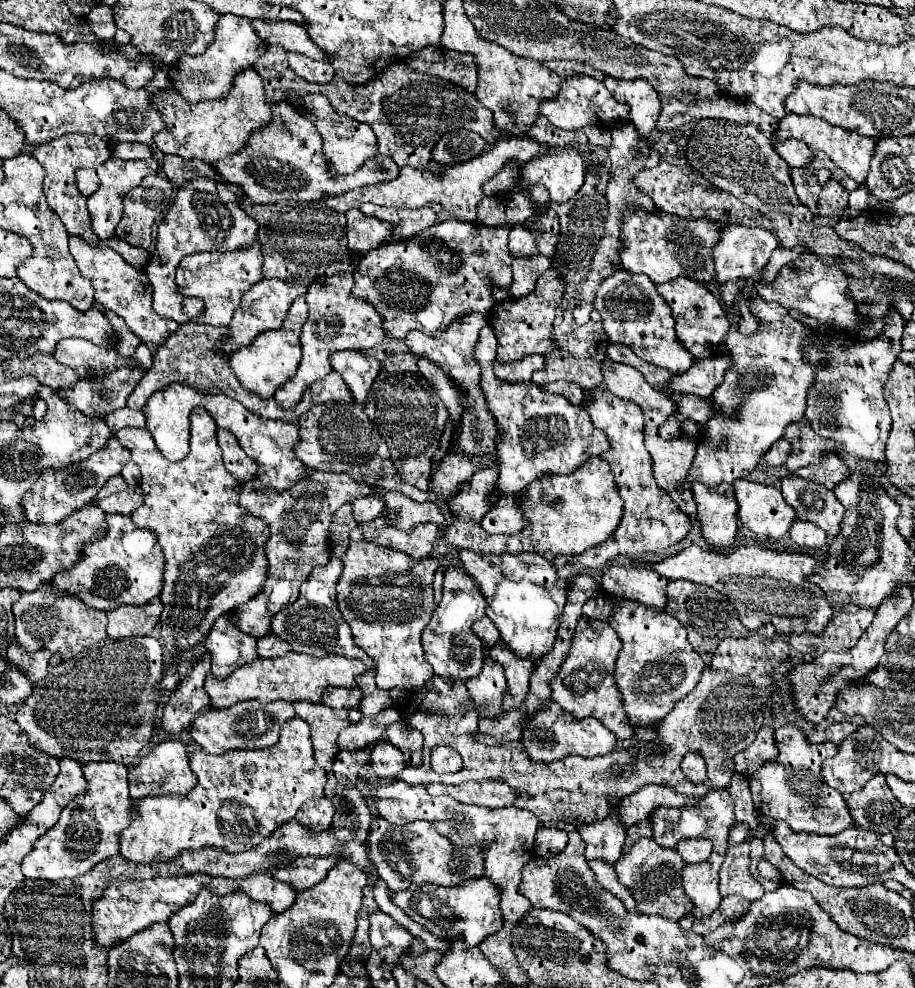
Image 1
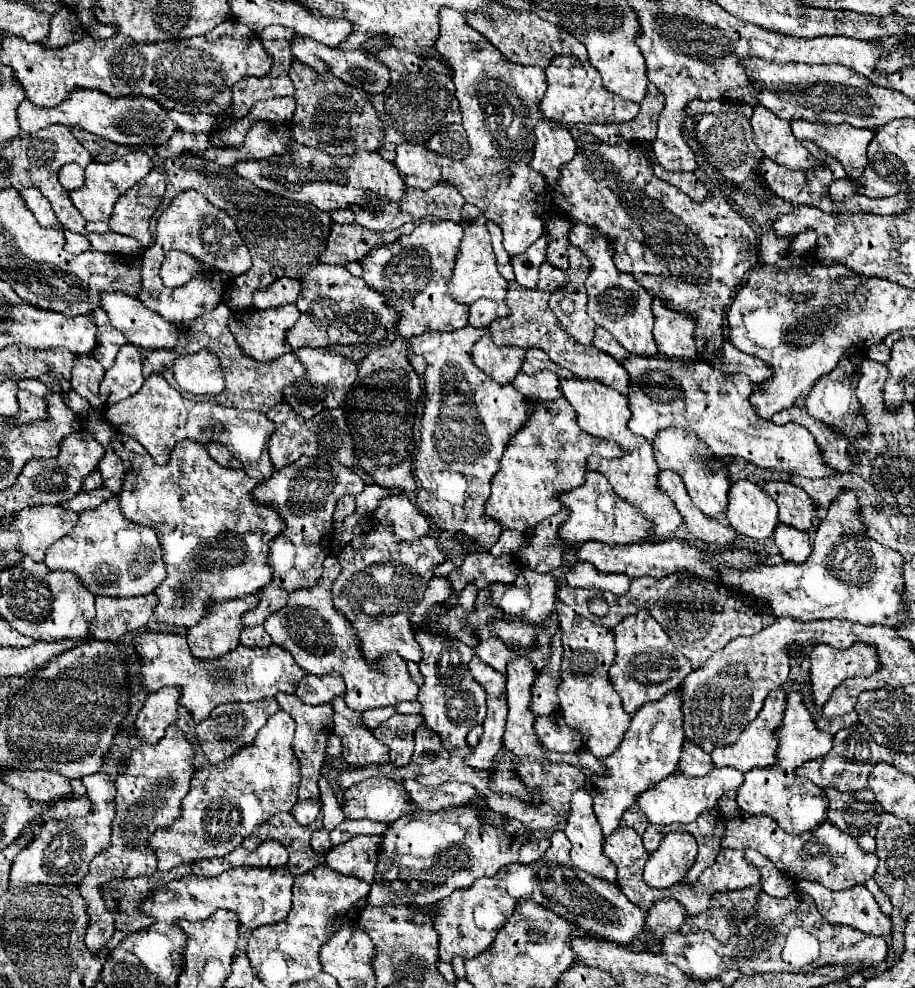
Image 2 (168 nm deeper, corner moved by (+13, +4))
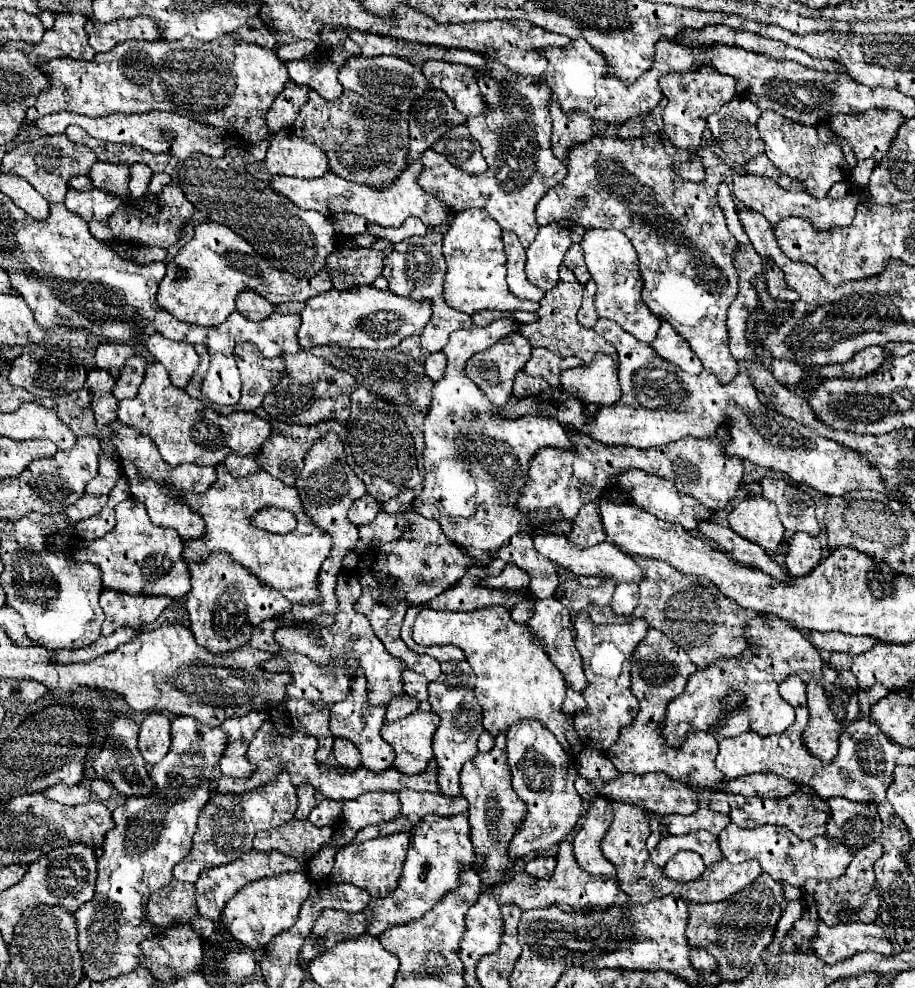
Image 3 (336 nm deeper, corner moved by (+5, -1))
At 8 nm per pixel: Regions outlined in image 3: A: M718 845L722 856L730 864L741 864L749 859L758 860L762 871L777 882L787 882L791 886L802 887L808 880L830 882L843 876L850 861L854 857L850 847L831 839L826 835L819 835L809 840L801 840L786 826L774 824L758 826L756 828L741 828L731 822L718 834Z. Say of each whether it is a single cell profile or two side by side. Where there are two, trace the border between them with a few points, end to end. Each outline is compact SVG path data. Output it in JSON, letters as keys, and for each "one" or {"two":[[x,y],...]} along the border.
{"A":"one"}

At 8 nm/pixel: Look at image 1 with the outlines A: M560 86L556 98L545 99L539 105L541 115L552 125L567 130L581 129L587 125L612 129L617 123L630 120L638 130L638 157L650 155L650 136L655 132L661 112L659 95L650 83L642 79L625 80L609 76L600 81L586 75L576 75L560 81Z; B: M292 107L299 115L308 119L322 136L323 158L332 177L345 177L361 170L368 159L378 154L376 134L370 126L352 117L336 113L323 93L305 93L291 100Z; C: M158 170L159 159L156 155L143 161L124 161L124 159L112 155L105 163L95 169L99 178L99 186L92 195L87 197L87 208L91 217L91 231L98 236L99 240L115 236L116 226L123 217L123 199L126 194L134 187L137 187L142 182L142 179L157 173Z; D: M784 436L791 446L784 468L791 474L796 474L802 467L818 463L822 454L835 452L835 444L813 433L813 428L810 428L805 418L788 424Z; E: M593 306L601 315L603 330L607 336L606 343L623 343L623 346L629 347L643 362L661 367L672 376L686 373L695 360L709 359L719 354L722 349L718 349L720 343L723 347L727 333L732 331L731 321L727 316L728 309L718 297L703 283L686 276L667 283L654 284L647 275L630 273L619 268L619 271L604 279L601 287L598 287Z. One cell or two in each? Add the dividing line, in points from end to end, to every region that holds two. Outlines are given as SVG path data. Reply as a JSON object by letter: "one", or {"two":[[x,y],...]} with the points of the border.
{"A":{"two":[[603,81],[605,88],[619,102],[623,102],[628,107],[626,116],[629,119]]},"B":"one","C":"one","D":"one","E":{"two":[[656,284],[655,288],[658,294],[669,307],[677,339],[695,359]]}}

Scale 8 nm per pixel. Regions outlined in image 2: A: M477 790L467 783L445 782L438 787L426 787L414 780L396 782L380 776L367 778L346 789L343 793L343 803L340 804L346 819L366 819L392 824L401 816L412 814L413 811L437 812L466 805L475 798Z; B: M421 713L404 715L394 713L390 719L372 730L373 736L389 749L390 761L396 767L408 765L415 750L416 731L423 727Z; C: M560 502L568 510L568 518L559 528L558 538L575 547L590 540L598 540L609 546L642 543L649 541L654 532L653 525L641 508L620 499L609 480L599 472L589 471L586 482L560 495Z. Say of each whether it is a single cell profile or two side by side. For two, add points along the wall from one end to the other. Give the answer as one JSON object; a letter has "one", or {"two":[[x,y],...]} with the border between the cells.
{"A":{"two":[[400,782],[399,784],[406,792],[409,804],[414,810]]},"B":"one","C":"one"}

